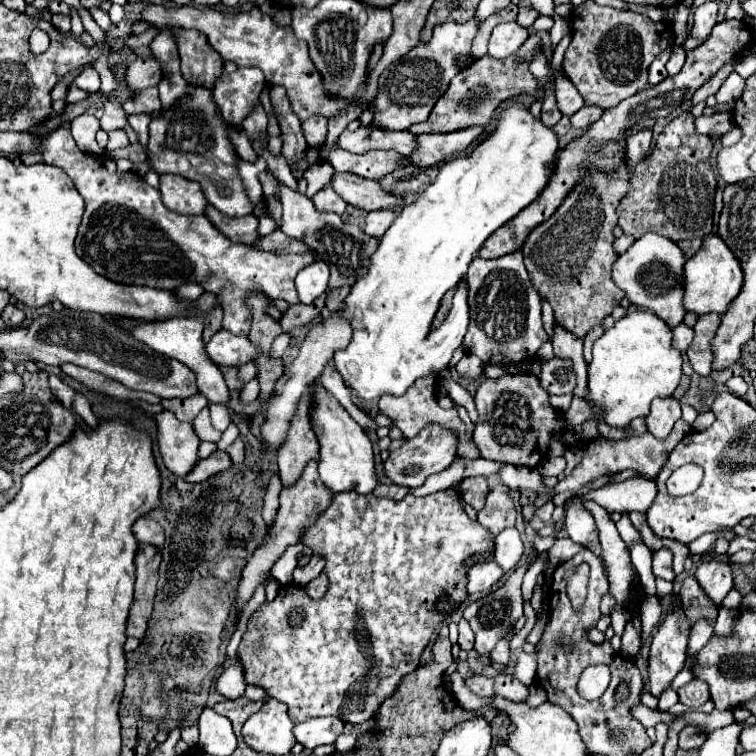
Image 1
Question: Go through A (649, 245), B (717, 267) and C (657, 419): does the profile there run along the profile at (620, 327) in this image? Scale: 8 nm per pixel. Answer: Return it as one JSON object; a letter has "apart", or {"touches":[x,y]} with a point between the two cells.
{"A":{"touches":[656,315]},"B":"apart","C":{"touches":[655,399]}}

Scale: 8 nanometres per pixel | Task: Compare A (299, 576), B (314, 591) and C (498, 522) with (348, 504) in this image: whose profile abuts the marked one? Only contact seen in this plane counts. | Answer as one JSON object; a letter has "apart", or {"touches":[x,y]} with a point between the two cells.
{"A":{"touches":[323,560]},"B":{"touches":[324,594]},"C":{"touches":[485,528]}}

